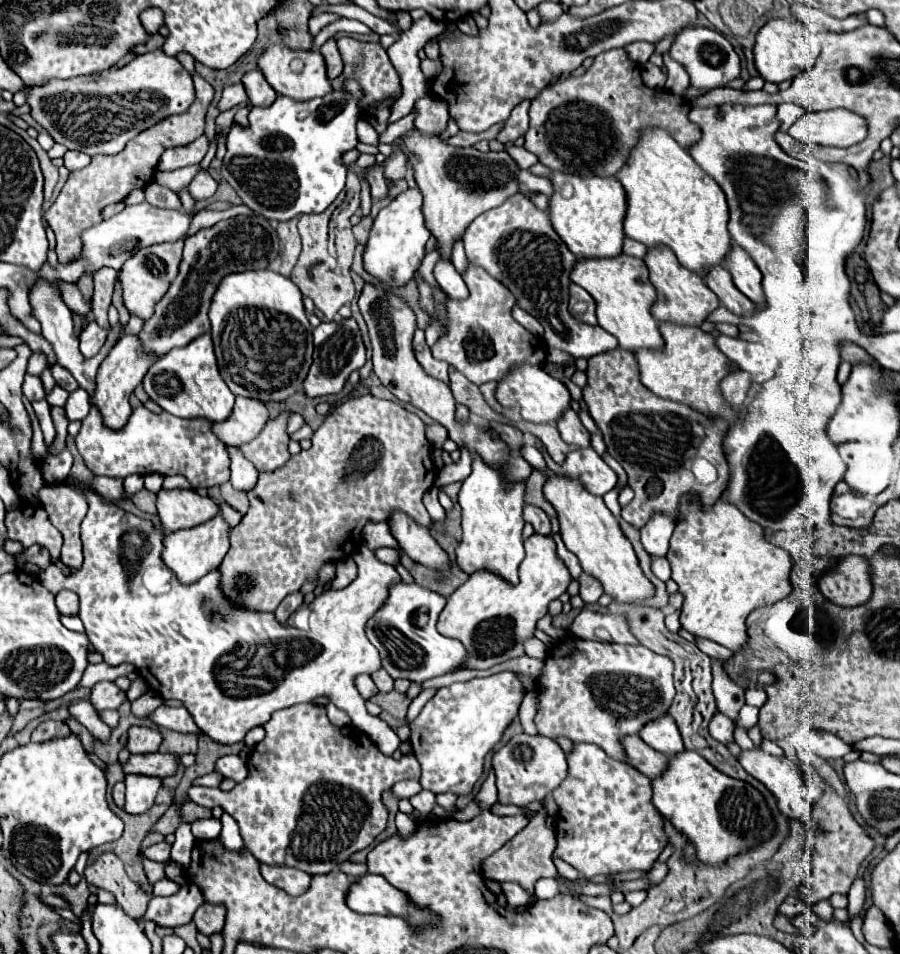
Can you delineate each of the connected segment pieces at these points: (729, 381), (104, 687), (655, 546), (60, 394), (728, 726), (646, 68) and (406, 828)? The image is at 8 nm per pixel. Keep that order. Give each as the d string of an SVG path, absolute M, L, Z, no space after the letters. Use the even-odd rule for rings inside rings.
M737 369L731 375L727 375L721 383L723 383L725 397L729 401L733 401L735 405L743 405L745 397L747 397L747 391L749 391L749 387L753 383L753 375L743 371L743 369Z
M101 681L97 685L93 685L91 689L91 703L97 711L105 711L105 709L119 709L121 703L127 701L127 693L121 691L115 683L111 681Z
M655 513L647 527L641 529L641 543L649 555L665 555L669 549L669 539L675 523L671 517L663 517L663 513Z
M55 385L53 388L53 391L51 391L51 395L49 395L49 401L50 406L65 406L65 403L69 397L69 393L65 391L62 387L59 387L59 385Z
M715 713L715 717L709 723L709 733L713 739L721 743L731 743L733 741L733 721L723 713Z
M653 63L643 65L643 83L647 87L653 87L653 89L659 87L661 89L665 85L665 79L667 79L667 75L659 67L655 67Z
M397 813L397 817L395 817L395 821L397 821L397 829L399 829L399 833L403 835L403 837L407 837L413 829L415 829L415 821L409 817L409 815L405 815L405 813Z

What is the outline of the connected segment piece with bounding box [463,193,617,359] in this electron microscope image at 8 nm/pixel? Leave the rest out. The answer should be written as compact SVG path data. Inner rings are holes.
M515 193L501 207L479 215L463 235L469 263L483 267L491 277L505 285L517 299L517 305L531 313L545 327L545 343L577 357L593 357L615 349L617 341L599 325L583 325L569 311L567 297L571 271L577 257L567 249L563 239L553 231L551 217L539 211L523 193Z

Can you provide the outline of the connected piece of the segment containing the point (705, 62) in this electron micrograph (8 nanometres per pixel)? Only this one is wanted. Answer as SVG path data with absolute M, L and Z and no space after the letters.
M687 27L683 29L671 49L669 49L671 59L675 59L677 63L681 63L685 67L685 71L691 77L691 85L697 89L715 89L715 87L725 87L727 83L731 83L733 79L737 79L741 75L741 61L739 55L735 53L733 45L715 29L707 29L707 27Z

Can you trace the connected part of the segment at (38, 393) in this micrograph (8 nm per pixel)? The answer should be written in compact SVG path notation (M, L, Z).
M25 375L23 395L25 395L29 401L41 401L41 399L45 399L45 389L43 389L41 379L39 379L39 377L33 377L33 375Z

